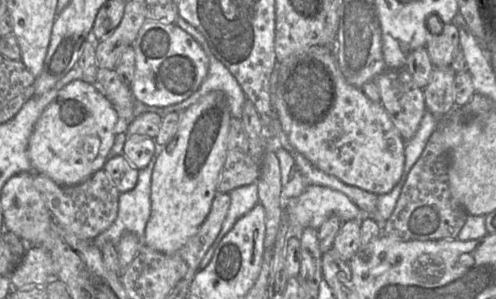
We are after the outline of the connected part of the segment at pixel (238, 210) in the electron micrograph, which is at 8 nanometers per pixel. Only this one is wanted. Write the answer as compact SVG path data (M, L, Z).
M257 183L235 188L228 194L230 195L230 206L227 215L219 234L202 258L198 270L204 269L208 265L219 242L231 230L236 221L259 203Z

